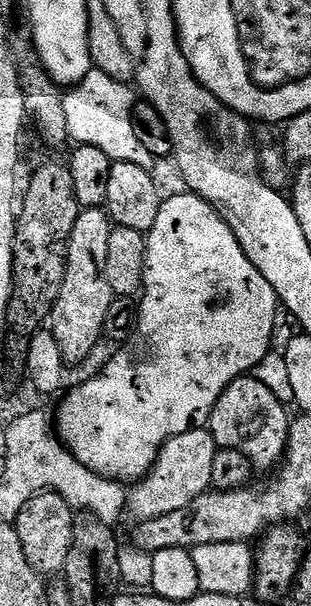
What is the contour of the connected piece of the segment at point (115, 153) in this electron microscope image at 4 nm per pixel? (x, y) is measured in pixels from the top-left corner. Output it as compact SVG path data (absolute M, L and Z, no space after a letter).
M93 69L80 83L76 83L64 94L65 121L69 121L69 133L76 144L101 149L101 153L108 155L114 162L132 163L151 169L157 163L155 156L149 153L149 149L141 149L141 141L137 141L137 136L133 134L133 121L131 120L133 98L131 99L130 90L132 91L132 88L128 84L113 81L113 77Z

